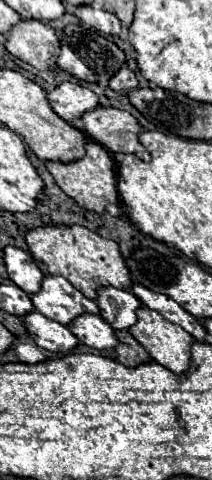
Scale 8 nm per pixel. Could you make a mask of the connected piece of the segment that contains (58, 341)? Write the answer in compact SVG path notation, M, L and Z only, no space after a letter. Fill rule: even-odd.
M42 313L26 315L24 325L40 349L66 355L78 345L76 335L66 325L60 325L58 321L48 319Z

